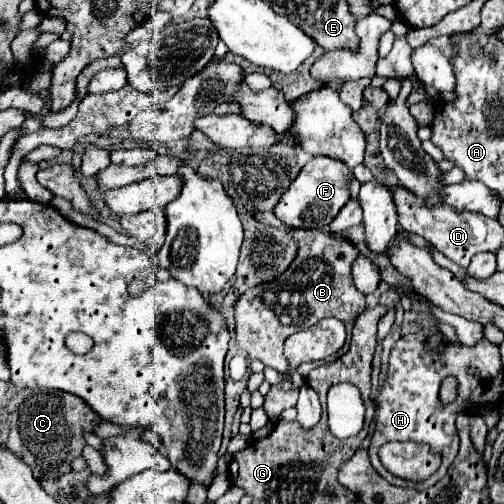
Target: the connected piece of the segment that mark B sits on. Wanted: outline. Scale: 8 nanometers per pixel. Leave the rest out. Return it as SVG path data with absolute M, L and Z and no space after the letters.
M290 232L300 244L292 266L284 272L282 278L246 290L236 304L236 338L240 348L244 348L252 360L256 358L266 366L276 368L278 372L288 368L282 346L290 334L304 330L328 316L342 320L350 332L356 316L366 310L364 294L356 290L350 274L352 262L358 258L358 250L348 240L328 232Z

